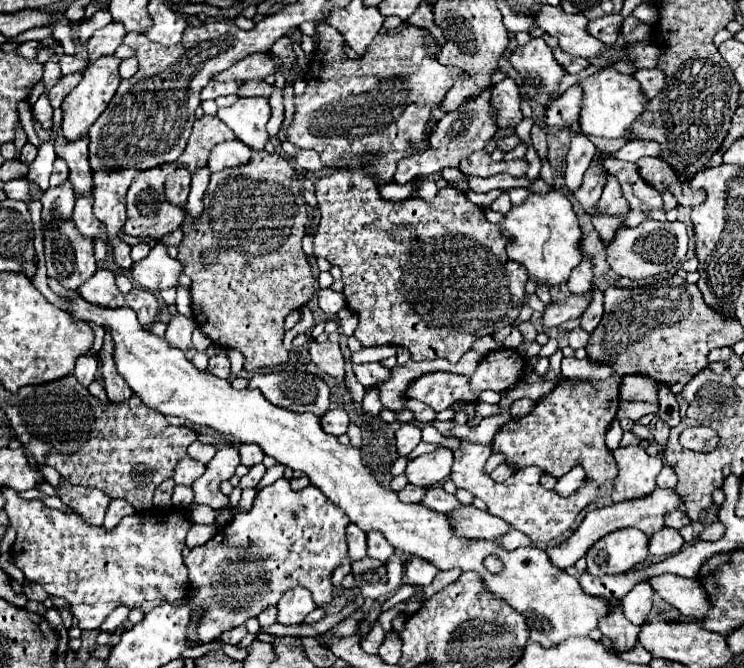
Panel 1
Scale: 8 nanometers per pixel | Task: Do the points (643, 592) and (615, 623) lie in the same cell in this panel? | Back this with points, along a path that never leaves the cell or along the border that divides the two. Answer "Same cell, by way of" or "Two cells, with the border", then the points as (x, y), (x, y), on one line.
Two cells, with the border (621, 600), (621, 605), (625, 617), (631, 623), (633, 623), (633, 625), (639, 626)

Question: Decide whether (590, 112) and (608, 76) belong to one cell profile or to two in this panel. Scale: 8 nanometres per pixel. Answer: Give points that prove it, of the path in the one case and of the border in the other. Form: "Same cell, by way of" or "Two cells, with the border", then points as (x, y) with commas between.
Same cell, by way of (604, 109), (602, 78)

